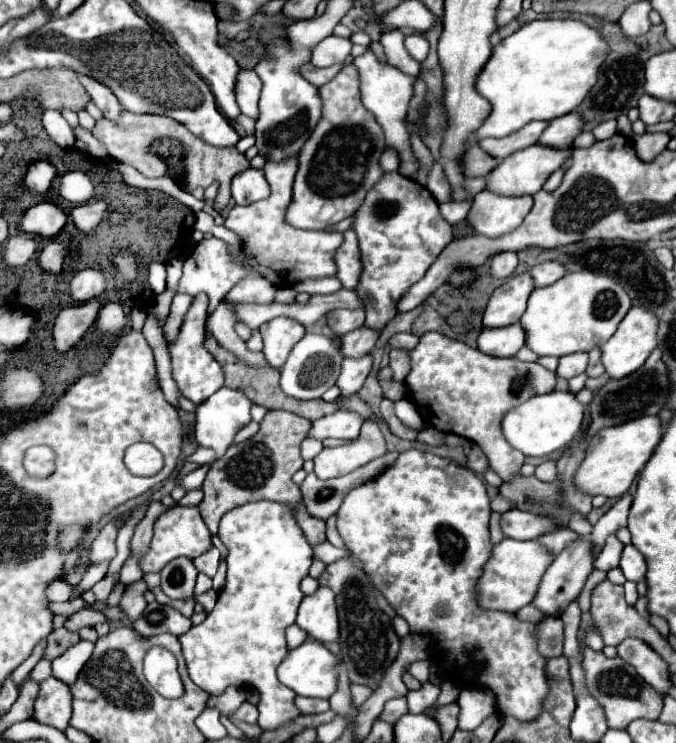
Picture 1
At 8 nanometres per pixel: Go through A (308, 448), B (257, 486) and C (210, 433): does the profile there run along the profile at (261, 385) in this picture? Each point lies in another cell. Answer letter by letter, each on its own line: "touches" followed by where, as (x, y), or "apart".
A: apart
B: touches (292, 412)
C: touches (241, 391)

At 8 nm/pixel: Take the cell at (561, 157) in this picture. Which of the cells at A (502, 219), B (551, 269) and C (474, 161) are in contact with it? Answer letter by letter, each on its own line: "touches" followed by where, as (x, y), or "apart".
A: touches (508, 195)
B: apart
C: touches (493, 168)

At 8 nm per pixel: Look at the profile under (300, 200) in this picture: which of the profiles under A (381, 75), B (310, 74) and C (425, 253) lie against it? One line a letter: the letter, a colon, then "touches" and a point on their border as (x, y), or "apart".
A: touches (366, 107)
B: touches (332, 79)
C: touches (367, 194)

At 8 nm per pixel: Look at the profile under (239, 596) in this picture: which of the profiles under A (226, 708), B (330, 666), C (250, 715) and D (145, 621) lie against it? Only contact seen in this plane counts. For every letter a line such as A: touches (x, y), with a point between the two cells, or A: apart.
A: touches (228, 687)
B: touches (280, 679)
C: touches (258, 713)
D: touches (186, 631)

